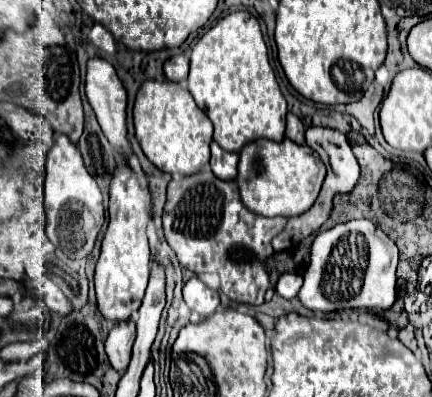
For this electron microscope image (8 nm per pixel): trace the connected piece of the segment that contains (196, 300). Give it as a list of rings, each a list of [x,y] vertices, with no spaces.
[[[191,277],[183,287],[183,299],[187,307],[201,317],[209,317],[219,307],[219,293],[207,287],[199,277]]]

